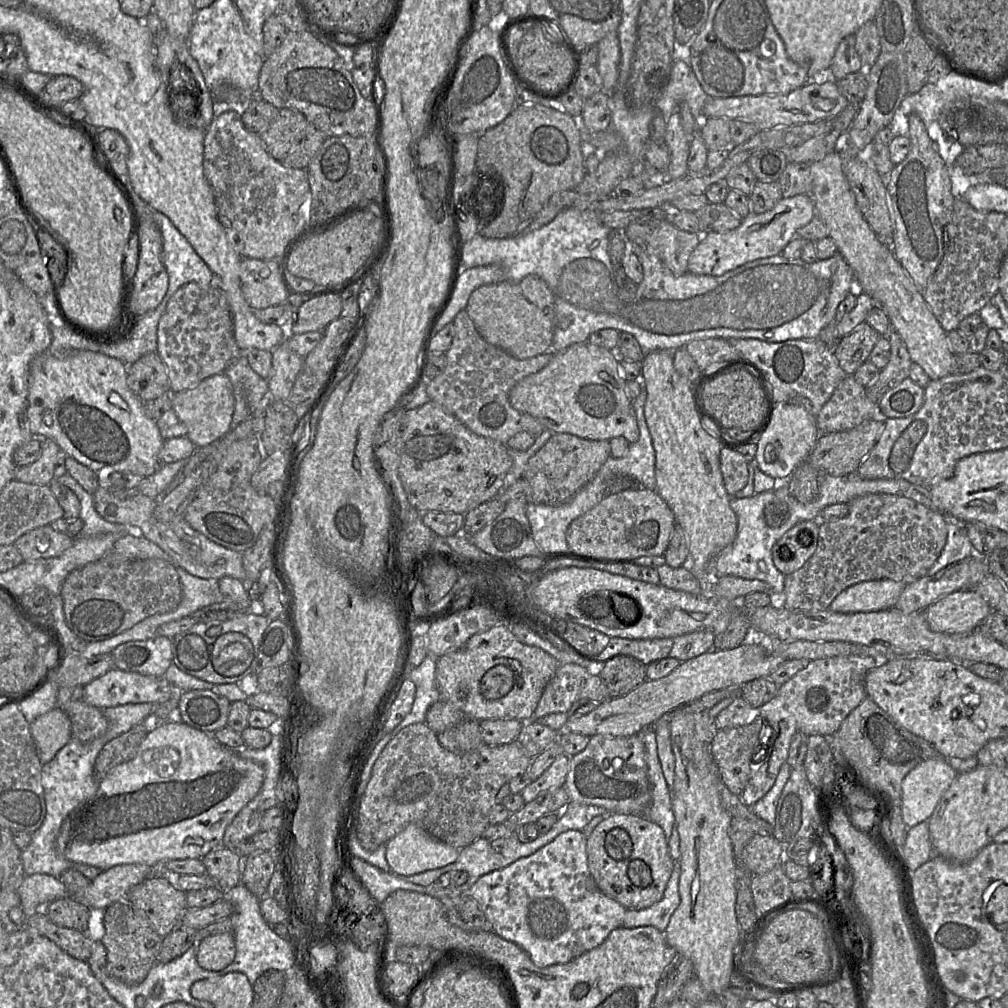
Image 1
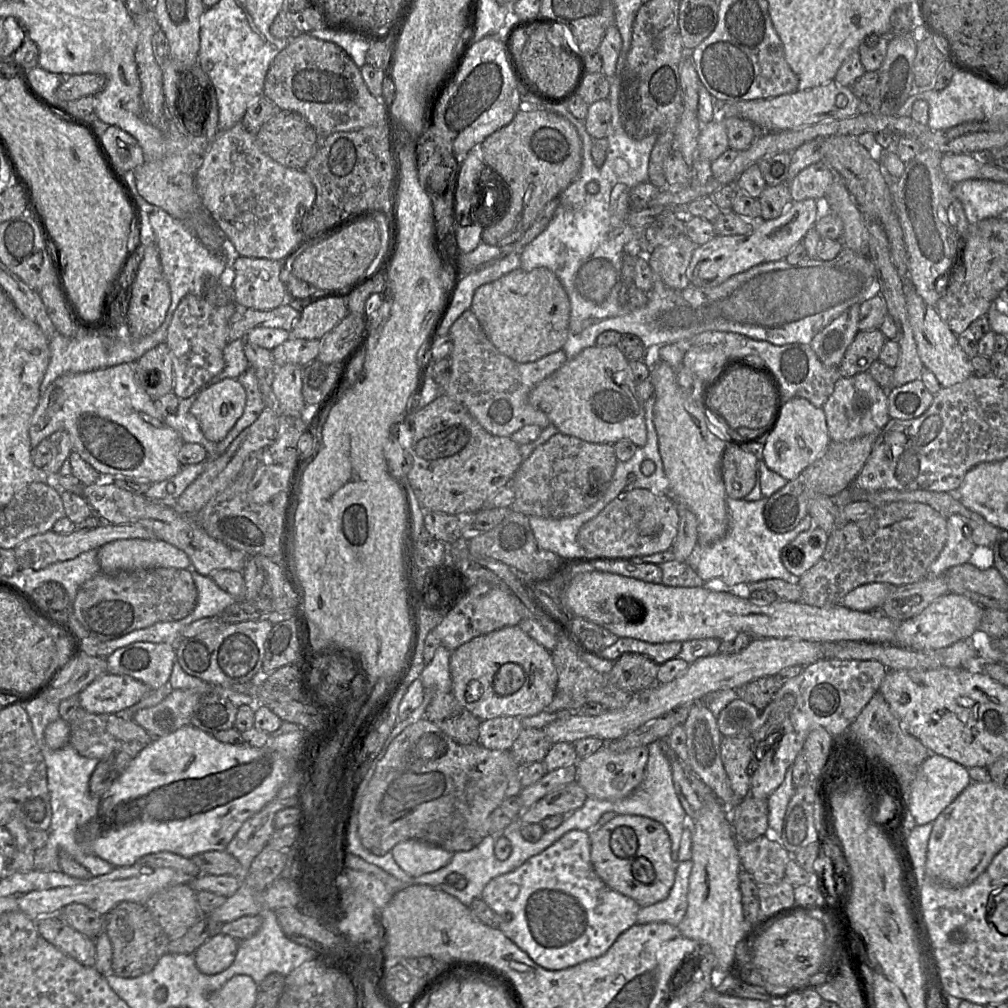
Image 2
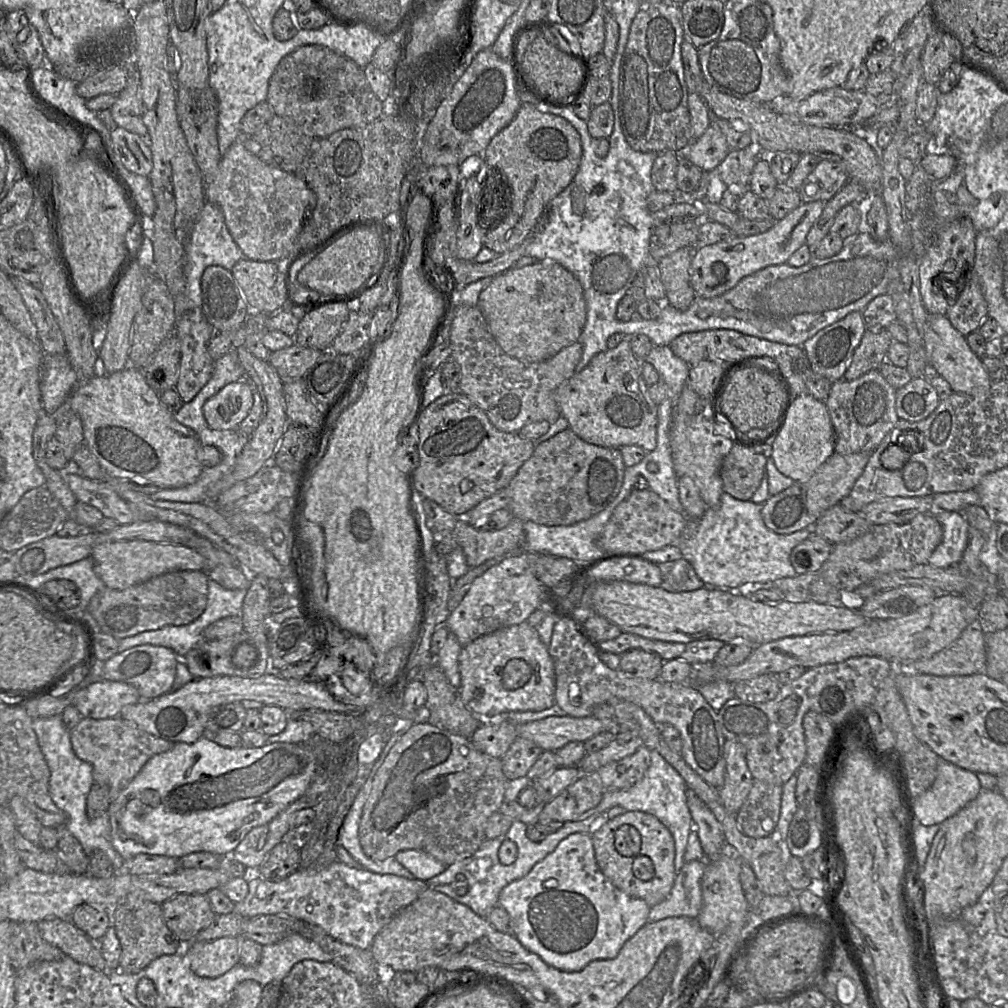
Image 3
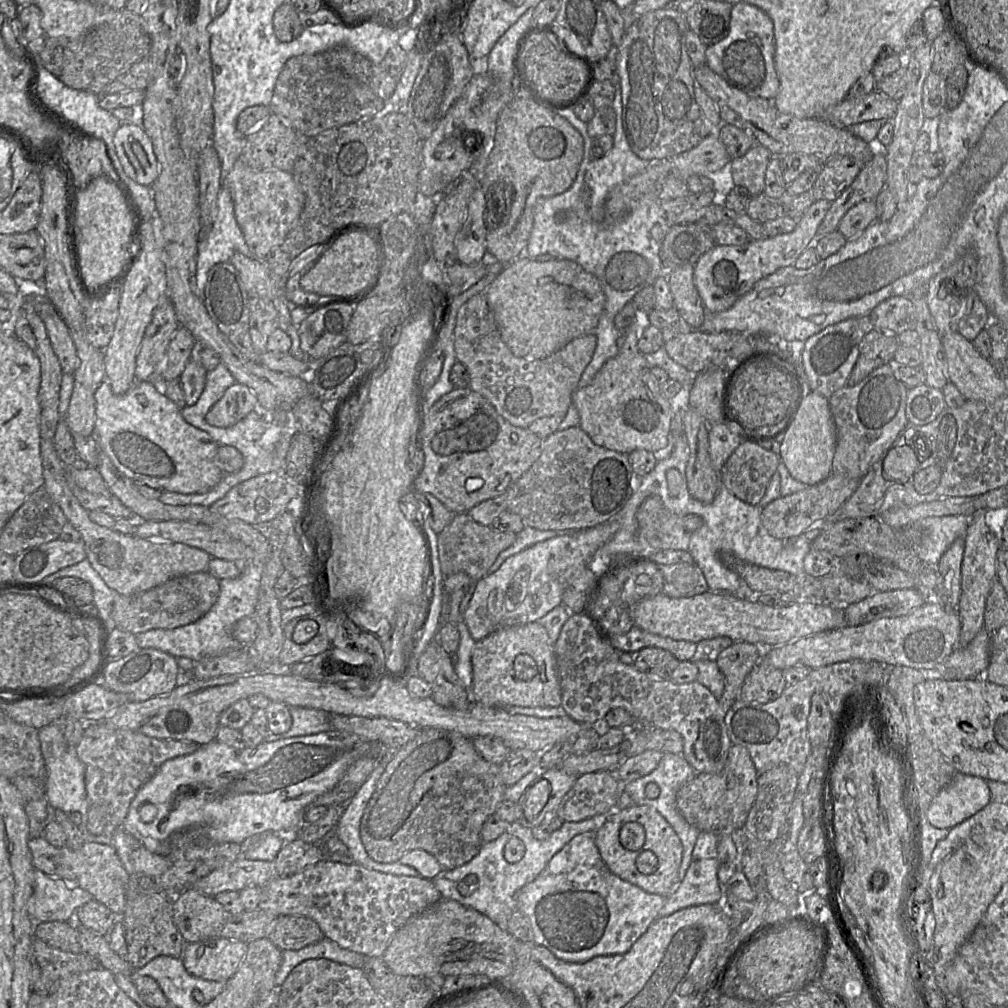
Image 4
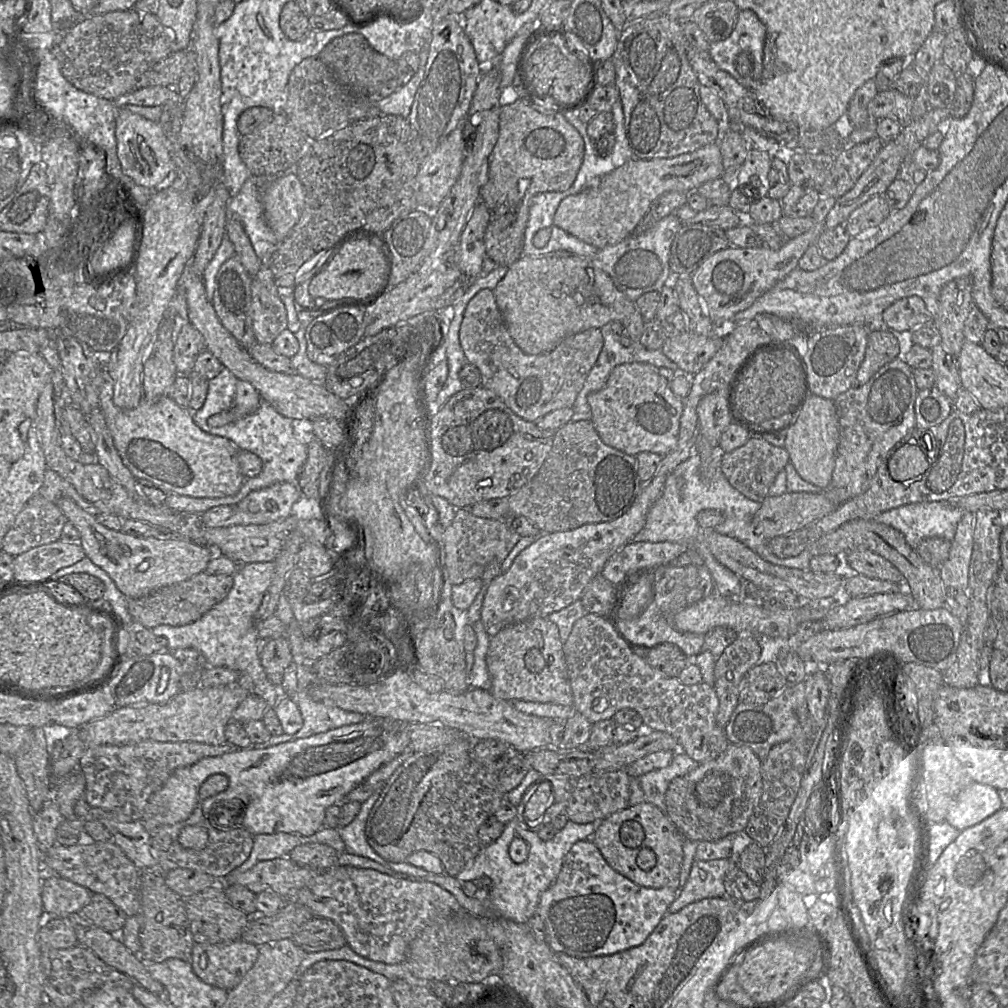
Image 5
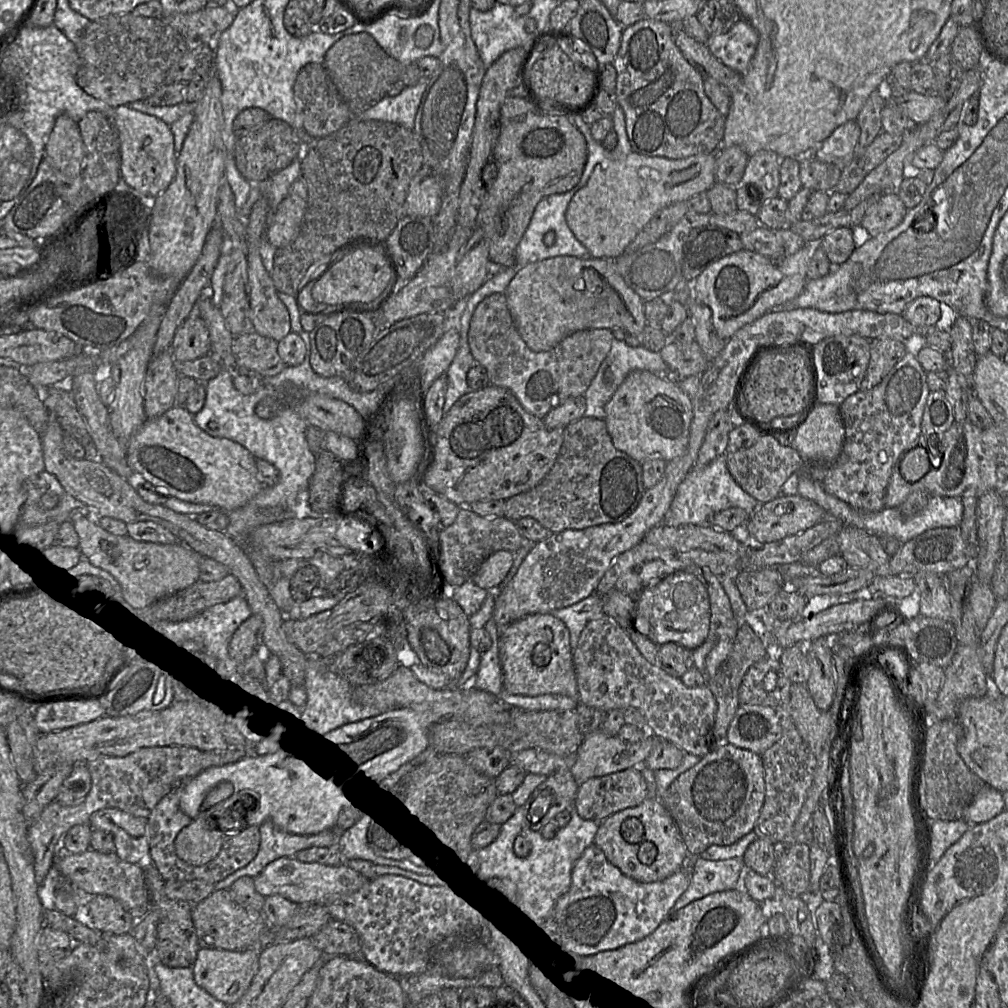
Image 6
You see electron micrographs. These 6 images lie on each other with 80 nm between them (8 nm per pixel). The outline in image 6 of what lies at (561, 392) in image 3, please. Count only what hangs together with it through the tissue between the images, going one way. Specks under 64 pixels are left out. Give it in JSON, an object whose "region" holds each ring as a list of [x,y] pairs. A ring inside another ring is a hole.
{"region":[[[647,370],[630,372],[605,405],[606,427],[612,443],[637,462],[660,458],[668,462],[683,455],[693,419],[692,401],[678,385]]]}

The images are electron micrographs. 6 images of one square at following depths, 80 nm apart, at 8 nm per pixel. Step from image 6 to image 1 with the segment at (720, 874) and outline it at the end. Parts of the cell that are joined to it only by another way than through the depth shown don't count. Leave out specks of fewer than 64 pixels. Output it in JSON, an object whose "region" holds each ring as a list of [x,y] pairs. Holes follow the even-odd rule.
{"region":[[[675,862],[674,870],[667,883],[663,898],[656,904],[641,910],[626,910],[620,927],[637,928],[652,926],[664,932],[674,911],[680,904],[678,891],[681,869]]]}

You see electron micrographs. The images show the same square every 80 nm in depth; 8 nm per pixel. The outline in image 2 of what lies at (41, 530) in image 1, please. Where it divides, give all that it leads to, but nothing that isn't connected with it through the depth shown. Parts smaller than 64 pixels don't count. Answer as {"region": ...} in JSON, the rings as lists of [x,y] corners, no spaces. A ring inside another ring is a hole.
{"region":[[[102,524],[96,528],[89,530],[78,530],[71,534],[58,534],[53,530],[49,530],[42,534],[31,536],[15,548],[15,555],[22,569],[41,570],[49,565],[73,559],[79,554],[89,551],[91,549],[99,549],[101,546],[120,539],[141,538],[145,540],[156,540],[152,530],[138,525],[112,525]]]}

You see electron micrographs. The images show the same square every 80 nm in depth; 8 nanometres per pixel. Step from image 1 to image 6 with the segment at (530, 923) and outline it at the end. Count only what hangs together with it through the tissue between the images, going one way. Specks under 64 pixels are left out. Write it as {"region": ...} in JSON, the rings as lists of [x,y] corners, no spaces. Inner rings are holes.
{"region":[[[592,844],[584,850],[573,866],[569,890],[559,897],[553,907],[556,941],[573,956],[592,956],[640,941],[659,927],[690,882],[691,875],[682,870],[662,881],[637,882],[612,865],[603,851]]]}

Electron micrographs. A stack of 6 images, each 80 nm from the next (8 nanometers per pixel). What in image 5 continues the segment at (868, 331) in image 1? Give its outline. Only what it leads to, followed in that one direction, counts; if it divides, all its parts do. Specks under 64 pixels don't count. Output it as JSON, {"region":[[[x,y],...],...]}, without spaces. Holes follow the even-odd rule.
{"region":[[[888,329],[874,330],[868,334],[865,357],[858,369],[854,387],[859,387],[885,364],[902,357],[896,334]]]}

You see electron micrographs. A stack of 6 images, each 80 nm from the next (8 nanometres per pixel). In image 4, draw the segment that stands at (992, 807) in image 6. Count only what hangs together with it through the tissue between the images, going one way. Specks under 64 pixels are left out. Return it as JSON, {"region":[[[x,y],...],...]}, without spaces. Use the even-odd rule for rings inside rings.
{"region":[[[956,772],[951,782],[932,800],[925,816],[939,829],[951,829],[970,818],[991,802],[986,781]]]}

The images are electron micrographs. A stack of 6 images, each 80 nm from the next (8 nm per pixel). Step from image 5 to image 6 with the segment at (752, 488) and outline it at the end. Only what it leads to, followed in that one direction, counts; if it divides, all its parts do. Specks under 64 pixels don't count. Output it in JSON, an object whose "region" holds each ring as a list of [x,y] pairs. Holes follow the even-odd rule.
{"region":[[[760,435],[756,443],[746,449],[726,453],[726,464],[735,482],[760,503],[767,503],[781,494],[786,480],[800,471],[804,460],[796,449],[780,444],[774,436]]]}

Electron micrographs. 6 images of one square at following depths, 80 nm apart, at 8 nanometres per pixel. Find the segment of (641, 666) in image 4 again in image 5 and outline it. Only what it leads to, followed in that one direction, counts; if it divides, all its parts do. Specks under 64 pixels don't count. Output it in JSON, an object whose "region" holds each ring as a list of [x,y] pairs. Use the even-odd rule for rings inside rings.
{"region":[[[671,643],[646,648],[644,660],[655,670],[673,678],[677,678],[681,671],[691,663],[690,658]]]}

